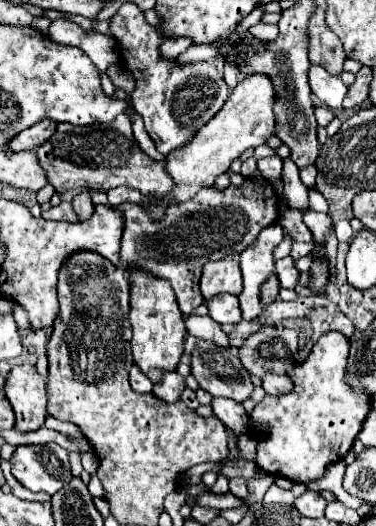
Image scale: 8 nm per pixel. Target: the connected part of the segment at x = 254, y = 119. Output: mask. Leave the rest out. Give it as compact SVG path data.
M251 74L243 78L227 98L225 106L201 128L201 132L197 132L197 138L193 138L193 142L189 142L185 150L175 150L165 160L169 174L177 182L177 190L161 198L161 204L157 200L153 200L151 204L143 202L143 206L147 206L147 210L153 214L153 218L161 218L165 206L173 202L185 202L193 198L201 188L213 186L213 178L225 174L229 170L229 164L239 158L243 150L265 144L275 134L275 102L277 90L267 74Z

